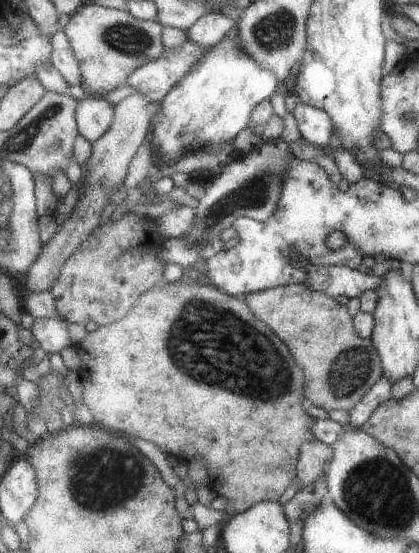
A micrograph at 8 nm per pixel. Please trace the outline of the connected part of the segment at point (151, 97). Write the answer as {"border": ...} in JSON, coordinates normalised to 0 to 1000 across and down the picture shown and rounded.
{"border":[[[444,67],[427,85],[396,89],[382,105],[322,127],[317,159],[344,172],[368,193],[368,188],[391,183],[411,163],[489,108],[508,87],[511,83],[475,81],[453,67]]]}

